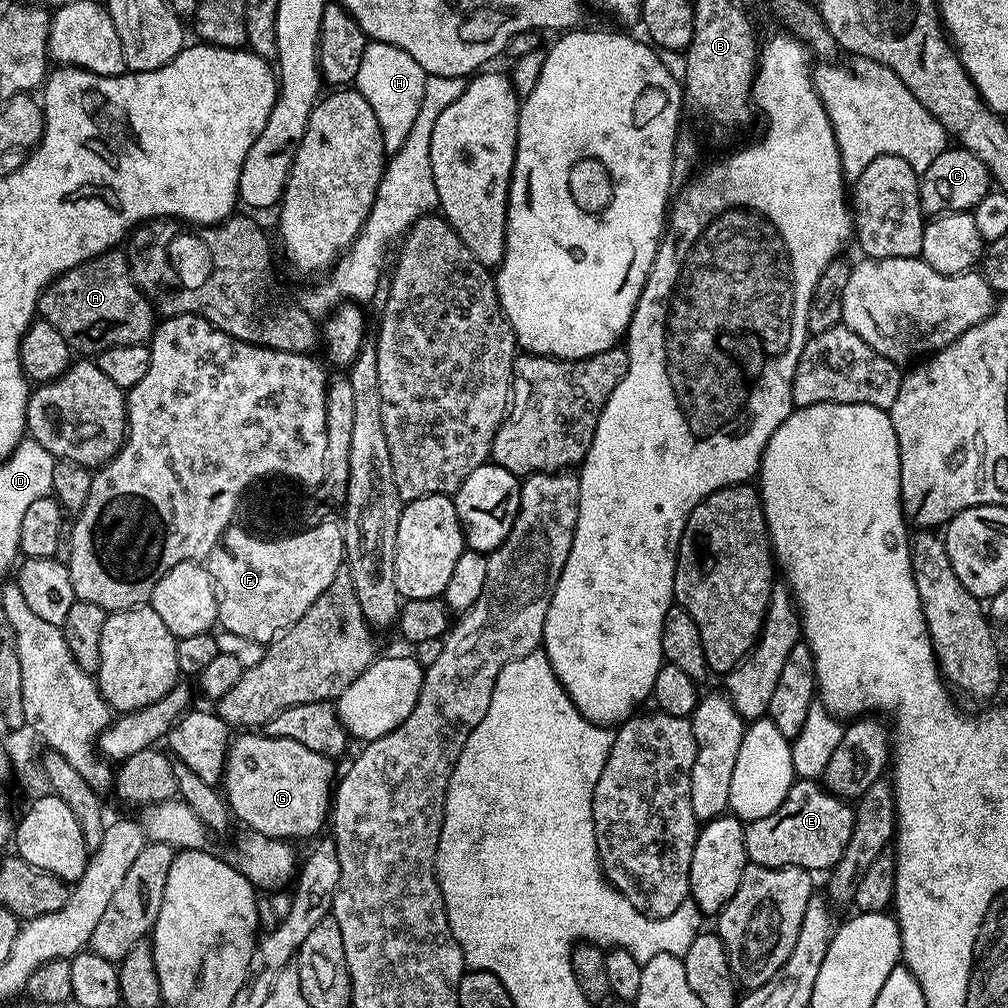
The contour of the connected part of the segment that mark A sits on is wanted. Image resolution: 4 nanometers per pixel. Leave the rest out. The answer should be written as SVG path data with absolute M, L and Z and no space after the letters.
M120 250L104 252L57 276L40 295L38 312L58 330L58 334L62 334L62 338L66 338L69 348L80 354L95 354L110 346L151 341L158 327L154 305L140 291L129 268L128 257Z

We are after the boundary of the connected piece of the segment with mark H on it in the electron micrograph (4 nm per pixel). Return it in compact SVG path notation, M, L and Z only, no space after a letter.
M369 41L362 56L354 84L370 102L383 134L385 153L397 152L410 134L421 109L427 72L402 49L388 43Z

